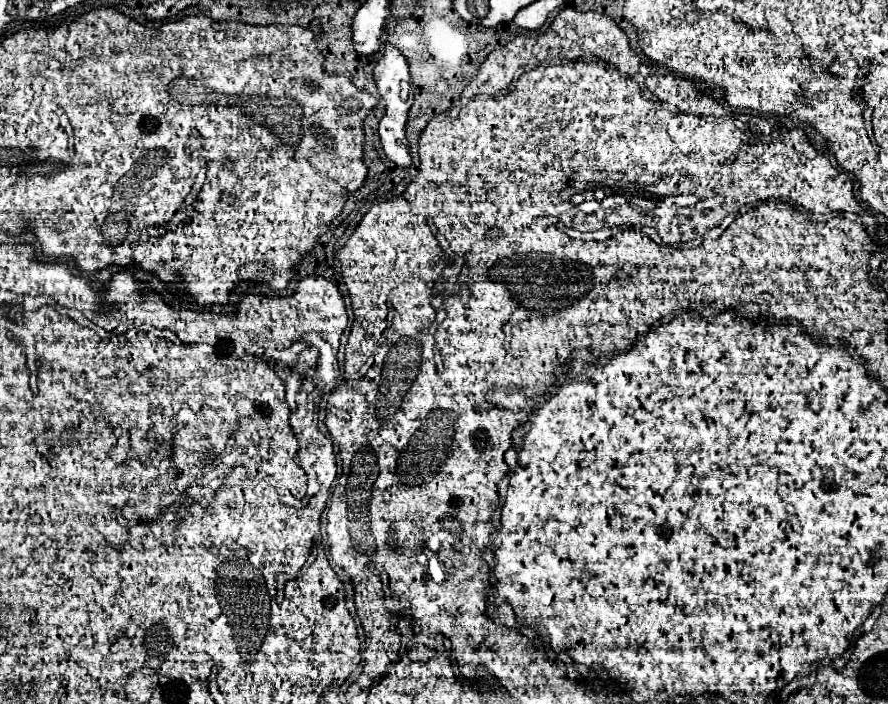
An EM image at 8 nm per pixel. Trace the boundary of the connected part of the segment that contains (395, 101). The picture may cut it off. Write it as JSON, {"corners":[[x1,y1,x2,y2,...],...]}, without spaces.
{"corners":[[384,44,382,46,382,58,374,66,374,82,378,86,380,96,386,102,386,112,384,112,384,116,382,116,380,124,378,124,378,134,380,134,380,142,382,142,384,154,396,166,408,168,410,166,410,146,408,146,408,140,404,136,404,128,406,128,408,110,410,110,410,101,407,101,407,99,410,94,411,76,406,58,392,44]]}

